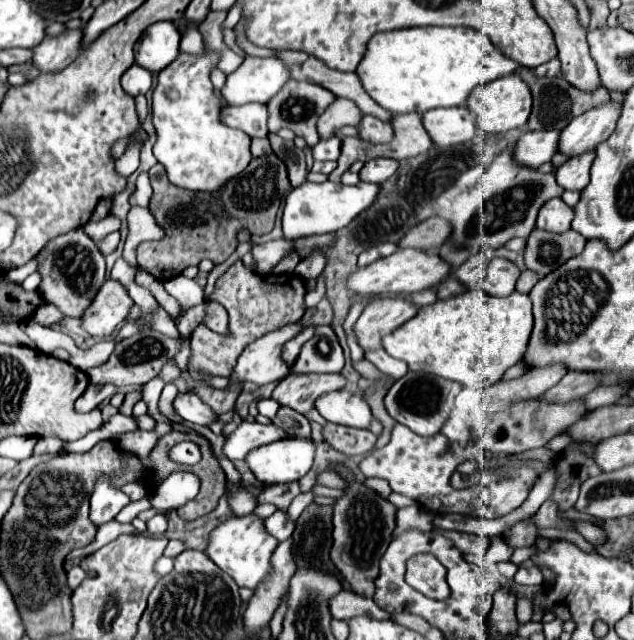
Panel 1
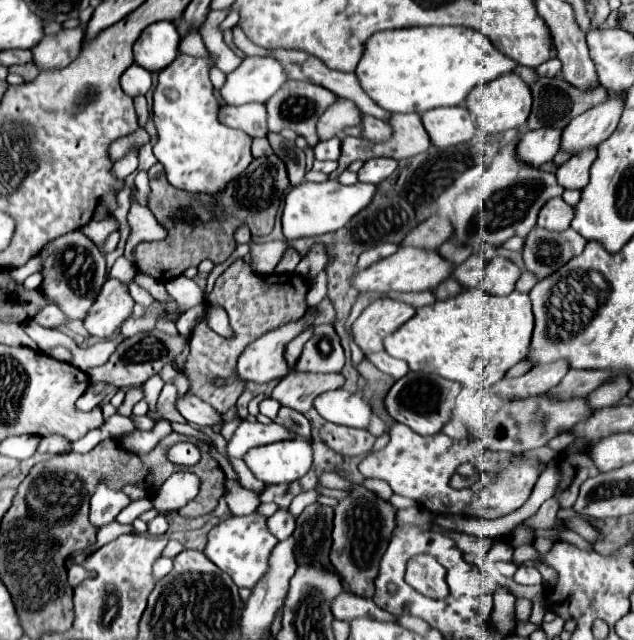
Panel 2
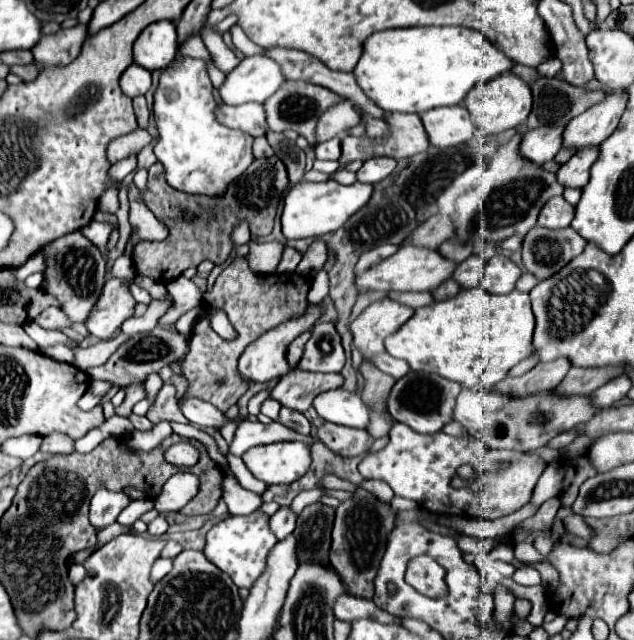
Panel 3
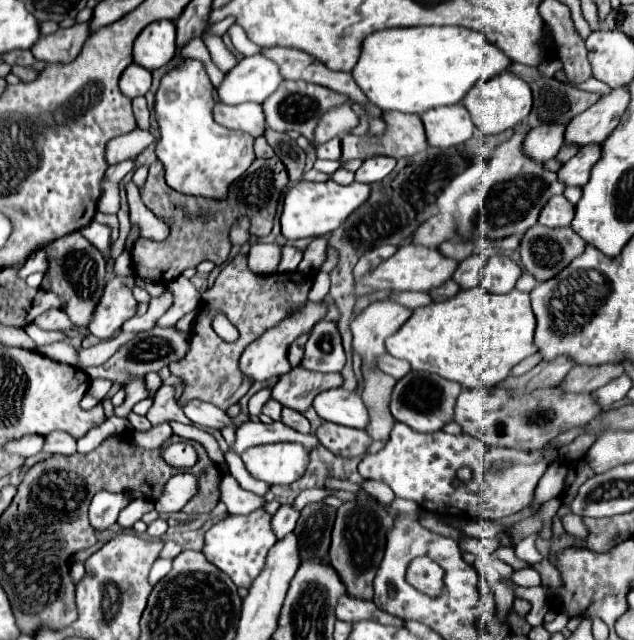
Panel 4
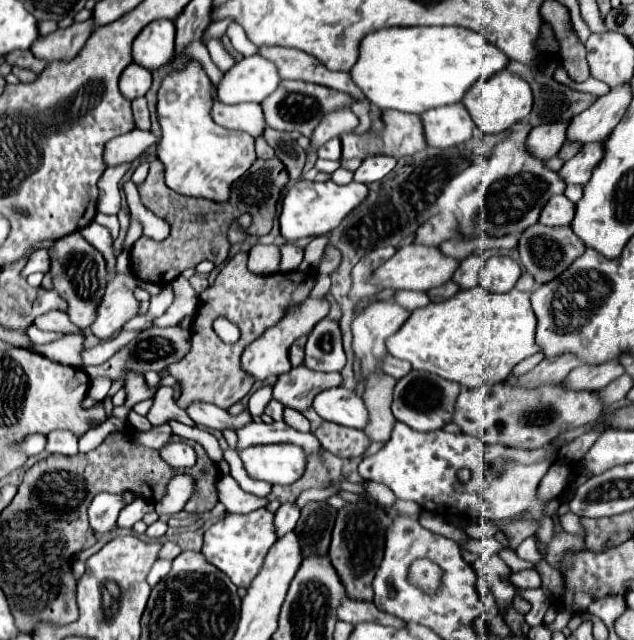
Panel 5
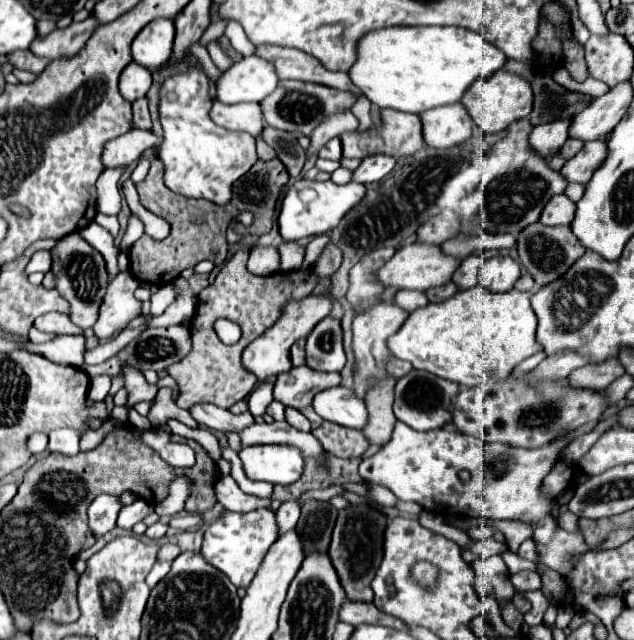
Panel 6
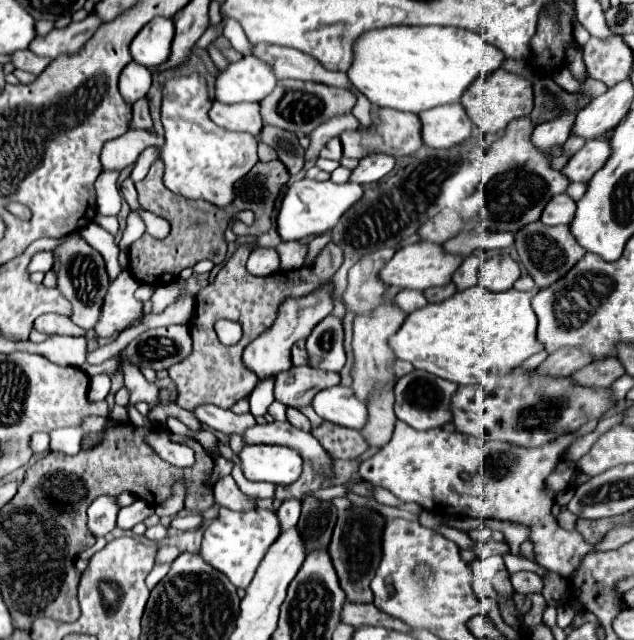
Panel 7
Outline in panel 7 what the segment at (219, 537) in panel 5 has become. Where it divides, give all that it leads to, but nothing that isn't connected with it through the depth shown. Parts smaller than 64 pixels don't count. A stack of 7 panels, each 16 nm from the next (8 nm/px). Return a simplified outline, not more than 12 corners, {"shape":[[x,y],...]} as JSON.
{"shape":[[220,508],[200,556],[246,588],[280,536],[274,512]]}

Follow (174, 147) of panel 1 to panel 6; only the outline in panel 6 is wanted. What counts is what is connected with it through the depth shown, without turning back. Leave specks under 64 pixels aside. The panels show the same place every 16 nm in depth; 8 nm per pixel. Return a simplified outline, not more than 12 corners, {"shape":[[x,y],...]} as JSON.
{"shape":[[194,68],[160,90],[164,184],[218,206],[258,160],[256,138],[208,116]]}

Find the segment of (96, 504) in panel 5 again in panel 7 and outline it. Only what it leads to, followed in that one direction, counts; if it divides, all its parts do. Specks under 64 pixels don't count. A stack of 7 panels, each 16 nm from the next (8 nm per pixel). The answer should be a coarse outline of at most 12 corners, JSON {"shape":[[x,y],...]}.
{"shape":[[100,496],[88,508],[88,530],[96,538],[116,528],[118,504]]}

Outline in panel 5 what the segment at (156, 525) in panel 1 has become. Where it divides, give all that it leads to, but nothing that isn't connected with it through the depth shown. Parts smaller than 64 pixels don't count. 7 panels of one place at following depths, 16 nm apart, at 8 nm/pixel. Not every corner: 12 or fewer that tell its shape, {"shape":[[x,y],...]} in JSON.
{"shape":[[162,520],[148,526],[146,536],[160,540],[164,538],[168,524]]}

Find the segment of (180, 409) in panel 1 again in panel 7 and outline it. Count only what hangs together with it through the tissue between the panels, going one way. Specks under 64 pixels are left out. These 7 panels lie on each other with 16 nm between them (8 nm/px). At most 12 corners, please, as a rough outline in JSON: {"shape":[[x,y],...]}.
{"shape":[[216,406],[194,410],[198,420],[226,436],[256,426],[252,414]]}

